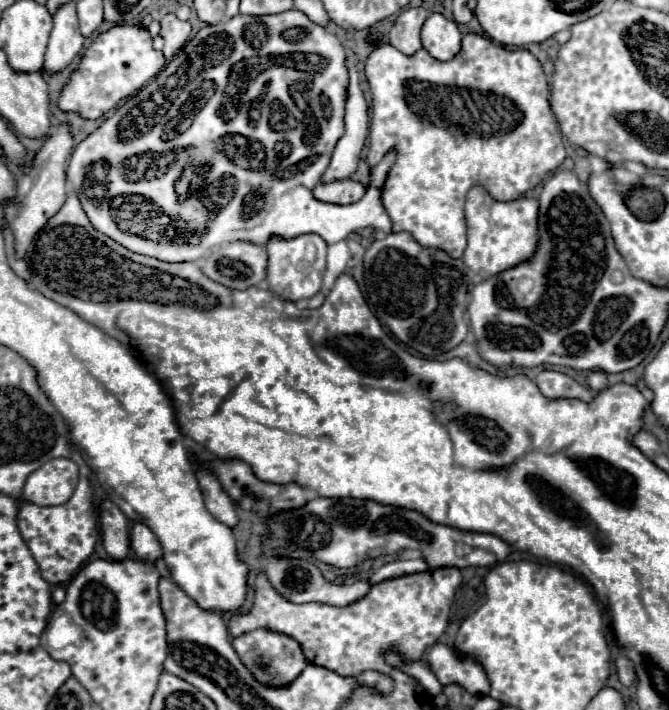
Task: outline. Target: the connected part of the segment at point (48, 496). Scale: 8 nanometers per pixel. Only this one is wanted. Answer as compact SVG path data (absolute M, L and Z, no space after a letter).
M50 460L28 476L22 498L38 506L64 504L72 496L76 482L78 466L72 460Z

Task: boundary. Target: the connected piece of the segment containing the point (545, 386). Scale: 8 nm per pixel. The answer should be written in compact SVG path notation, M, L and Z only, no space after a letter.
M554 370L540 372L536 376L536 386L550 400L576 398L576 400L582 400L582 402L590 402L594 398L592 390L588 386L580 386L574 378L562 374L562 372L554 372Z

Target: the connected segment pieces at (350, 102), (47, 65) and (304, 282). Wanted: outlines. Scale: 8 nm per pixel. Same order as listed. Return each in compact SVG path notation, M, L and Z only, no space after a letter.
M348 50L346 54L346 68L348 68L348 76L350 76L350 82L348 82L348 92L346 92L346 116L344 116L344 122L346 122L346 132L344 136L338 140L336 144L336 150L332 154L332 162L330 166L326 168L326 172L322 174L320 182L322 184L328 184L328 182L336 182L336 180L346 180L350 178L356 168L358 168L358 162L360 162L360 154L362 154L362 148L364 148L364 142L366 142L366 136L368 136L368 126L370 126L370 116L368 116L368 102L364 98L364 92L360 88L360 72L358 72L358 58L352 50Z
M72 2L60 8L60 12L56 12L54 16L54 28L50 32L48 50L44 58L44 76L50 78L68 68L70 62L80 54L82 44L84 38L80 36L76 8Z
M302 234L296 238L280 238L272 236L266 242L268 250L268 268L266 268L266 282L270 292L282 300L298 302L308 300L322 288L322 276L326 275L326 242L316 234Z

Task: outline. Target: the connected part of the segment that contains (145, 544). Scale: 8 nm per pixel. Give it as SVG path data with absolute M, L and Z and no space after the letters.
M134 524L132 534L130 534L130 544L132 544L134 554L140 560L156 562L158 558L162 558L162 546L156 534L146 524Z

